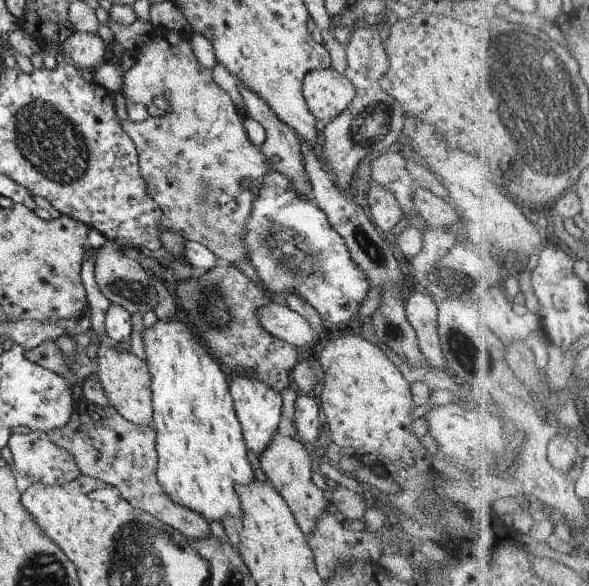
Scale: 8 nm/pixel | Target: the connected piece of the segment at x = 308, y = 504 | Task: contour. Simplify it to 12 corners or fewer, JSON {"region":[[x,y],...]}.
{"region":[[276,432],[257,456],[304,536],[326,509],[311,456]]}

